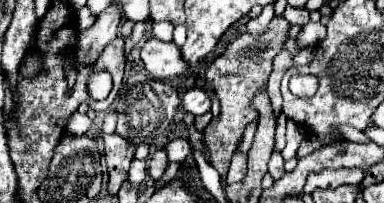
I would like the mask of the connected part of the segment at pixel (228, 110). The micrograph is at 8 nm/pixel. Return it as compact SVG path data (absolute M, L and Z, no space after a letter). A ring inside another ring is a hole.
M275 16L269 22L269 28L265 34L261 34L261 36L241 34L207 68L207 84L211 84L211 88L215 90L215 94L221 102L221 116L209 122L203 136L205 136L205 150L209 156L209 164L221 174L221 178L229 170L231 156L245 132L245 126L257 118L257 110L251 106L251 100L267 84L267 78L273 70L273 58L281 52L283 44L287 42L289 28L291 28L291 24L283 16Z

